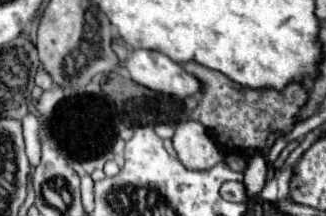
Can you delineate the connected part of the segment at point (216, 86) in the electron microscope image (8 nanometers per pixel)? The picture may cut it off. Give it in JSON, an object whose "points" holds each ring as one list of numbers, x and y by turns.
{"points":[[187,62,183,68,203,86,199,104,191,112,191,118,199,120,223,150,271,150,277,138,287,136,295,128,295,118,309,100,303,84,289,84,281,92,249,90,229,80,221,72,209,70,197,62]]}

